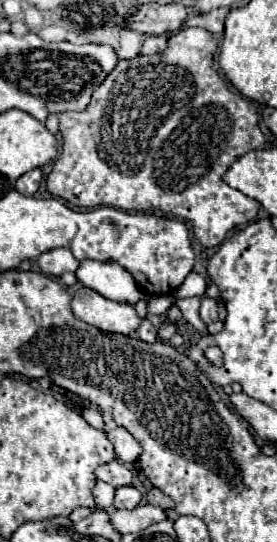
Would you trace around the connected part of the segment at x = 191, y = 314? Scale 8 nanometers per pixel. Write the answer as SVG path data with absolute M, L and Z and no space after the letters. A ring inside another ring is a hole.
M174 297L173 305L181 309L183 317L185 317L197 331L201 331L203 335L207 335L207 327L205 327L205 323L203 323L201 317L199 317L199 301L201 301L201 297L191 297L191 299Z

